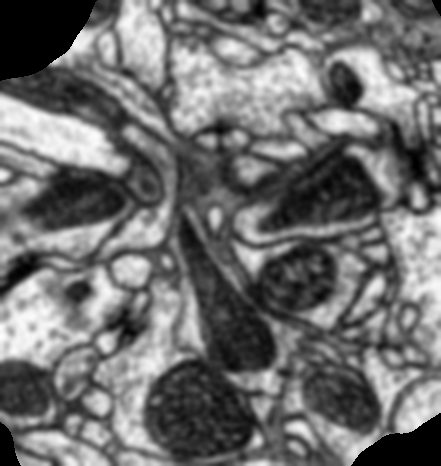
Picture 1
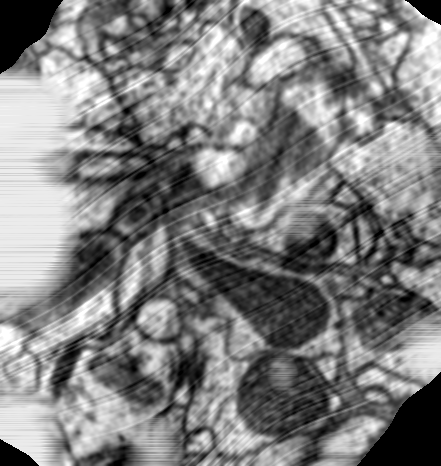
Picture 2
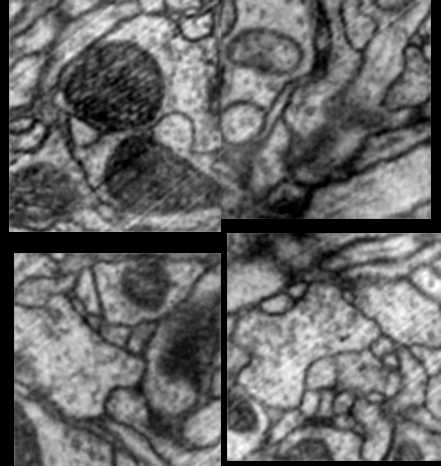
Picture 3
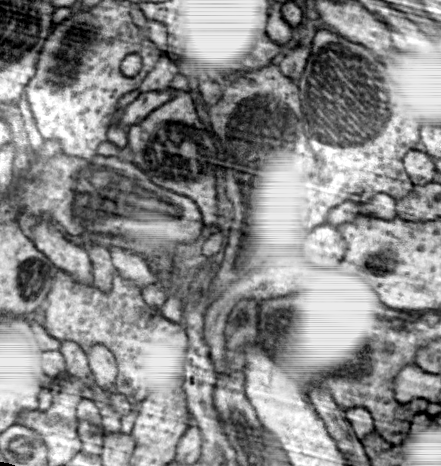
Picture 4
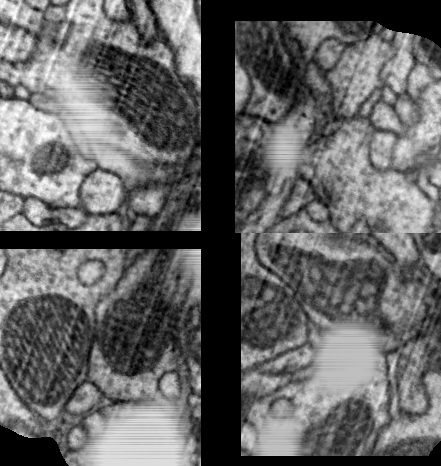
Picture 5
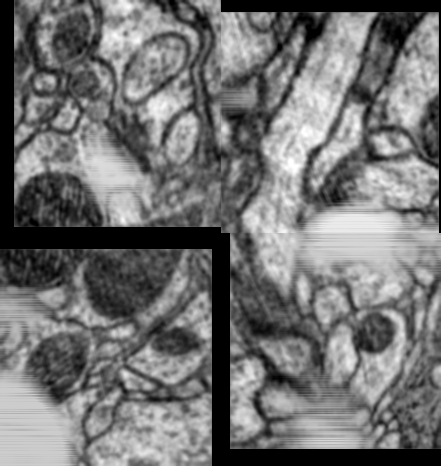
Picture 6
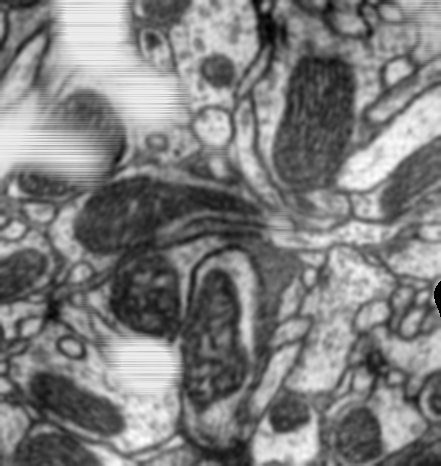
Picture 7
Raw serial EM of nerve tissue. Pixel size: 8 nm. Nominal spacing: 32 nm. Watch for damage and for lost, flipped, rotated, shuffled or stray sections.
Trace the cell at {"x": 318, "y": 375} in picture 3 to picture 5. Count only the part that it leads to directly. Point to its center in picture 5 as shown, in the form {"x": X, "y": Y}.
{"x": 382, "y": 145}

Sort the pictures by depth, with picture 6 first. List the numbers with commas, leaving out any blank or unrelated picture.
6, 3, 2, 1, 4, 7, 5

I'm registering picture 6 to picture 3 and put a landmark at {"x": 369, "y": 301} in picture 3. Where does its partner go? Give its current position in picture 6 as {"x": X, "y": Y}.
{"x": 368, "y": 198}

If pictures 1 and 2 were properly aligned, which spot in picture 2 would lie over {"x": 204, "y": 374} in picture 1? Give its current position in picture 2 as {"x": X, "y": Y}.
{"x": 274, "y": 361}

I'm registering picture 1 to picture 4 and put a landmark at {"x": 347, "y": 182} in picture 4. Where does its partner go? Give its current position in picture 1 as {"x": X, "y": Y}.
{"x": 148, "y": 338}

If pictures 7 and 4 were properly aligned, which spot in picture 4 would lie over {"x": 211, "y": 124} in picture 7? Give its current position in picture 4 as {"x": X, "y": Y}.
{"x": 328, "y": 244}

